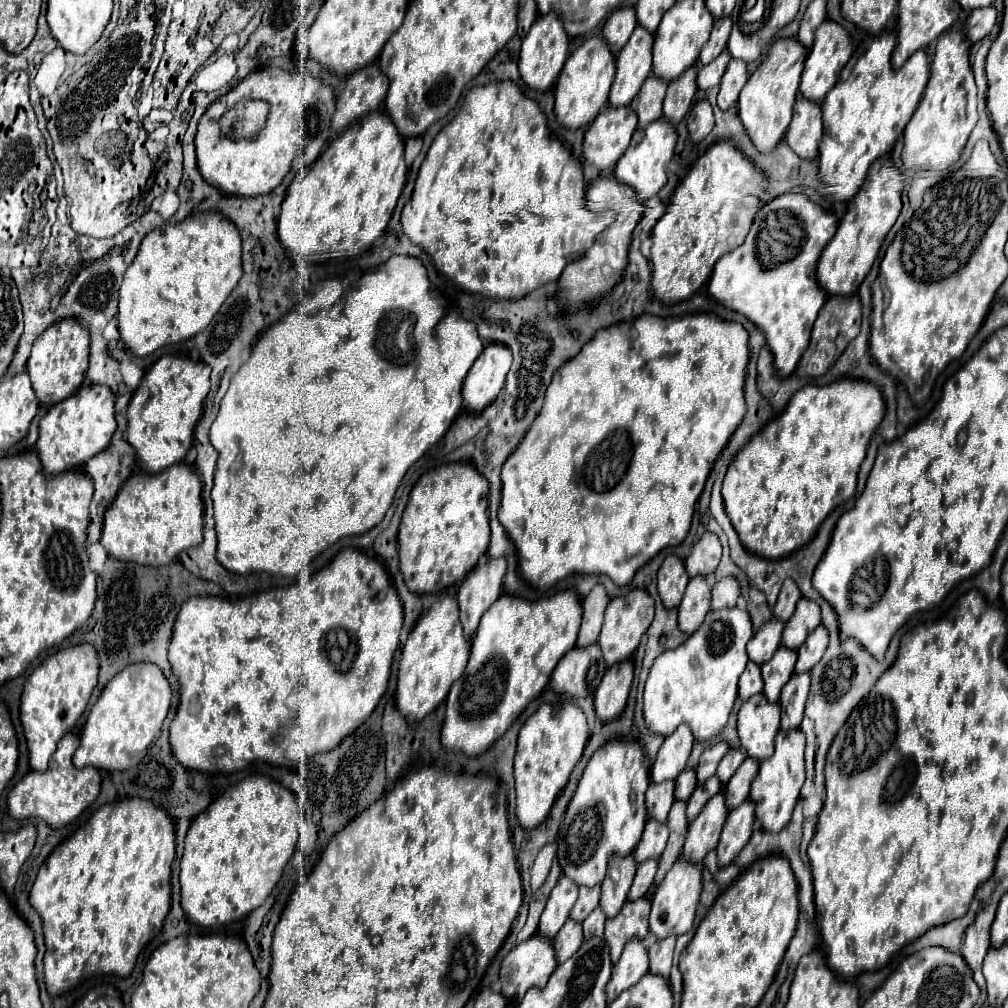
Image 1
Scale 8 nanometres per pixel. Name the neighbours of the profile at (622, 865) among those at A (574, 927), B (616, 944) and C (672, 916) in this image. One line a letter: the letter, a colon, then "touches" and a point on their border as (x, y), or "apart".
A: apart
B: touches (618, 913)
C: apart

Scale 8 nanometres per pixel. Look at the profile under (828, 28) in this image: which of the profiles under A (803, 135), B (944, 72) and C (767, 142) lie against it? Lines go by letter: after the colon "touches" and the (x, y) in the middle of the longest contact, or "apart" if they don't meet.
A: touches (809, 99)
B: apart
C: touches (801, 71)

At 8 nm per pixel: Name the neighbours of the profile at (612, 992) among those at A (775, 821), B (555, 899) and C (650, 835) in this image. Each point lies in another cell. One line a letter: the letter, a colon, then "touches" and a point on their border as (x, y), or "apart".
A: apart
B: apart
C: apart

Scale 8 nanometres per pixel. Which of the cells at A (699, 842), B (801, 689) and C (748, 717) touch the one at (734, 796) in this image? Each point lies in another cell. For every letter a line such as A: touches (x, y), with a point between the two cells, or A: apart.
A: touches (724, 799)
B: apart
C: touches (753, 758)

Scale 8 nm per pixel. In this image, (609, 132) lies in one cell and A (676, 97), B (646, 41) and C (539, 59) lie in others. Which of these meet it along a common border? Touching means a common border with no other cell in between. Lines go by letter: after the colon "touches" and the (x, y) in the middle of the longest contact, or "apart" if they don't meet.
A: apart
B: touches (617, 106)
C: apart

